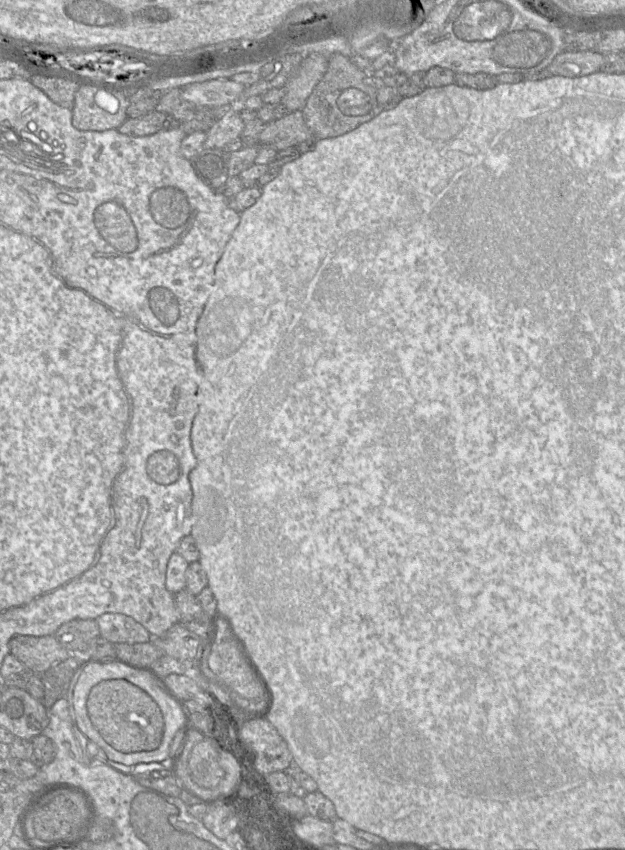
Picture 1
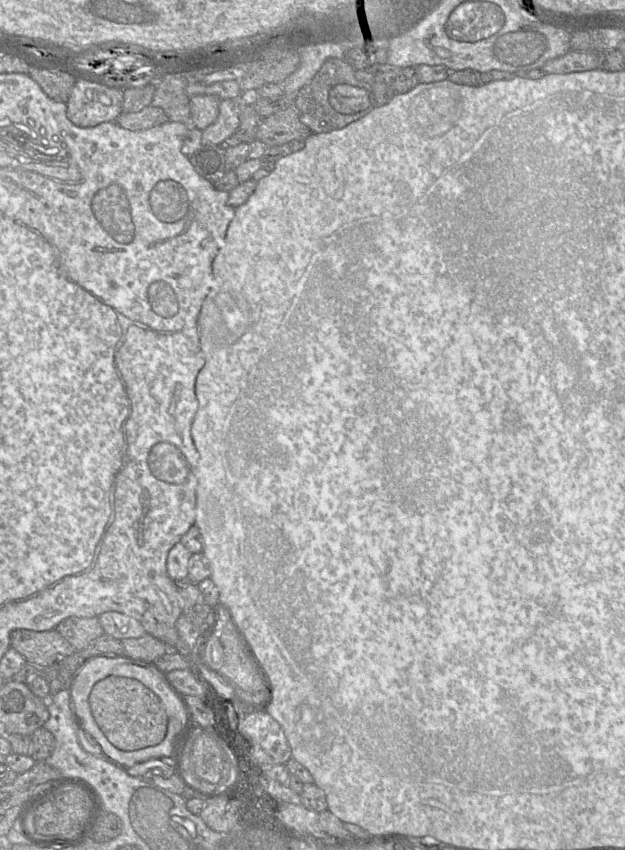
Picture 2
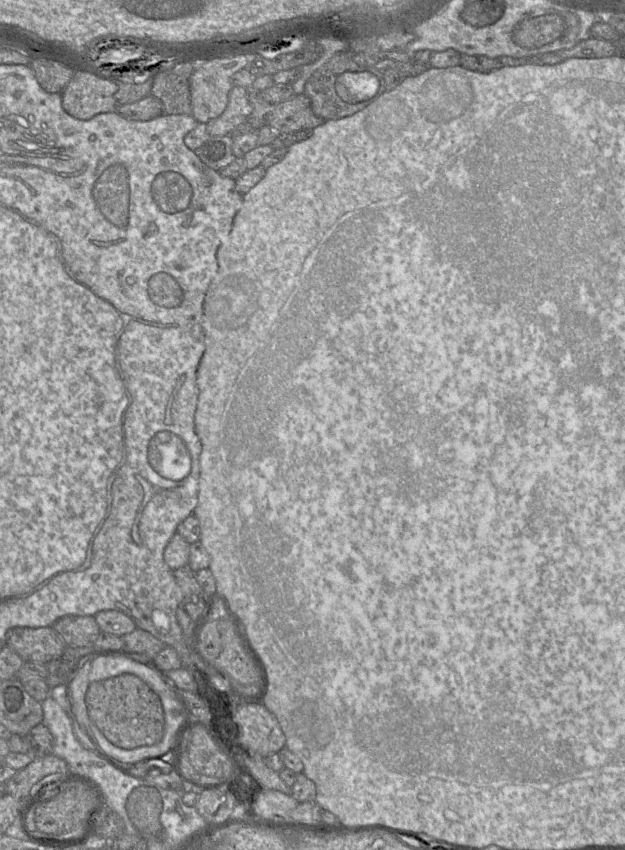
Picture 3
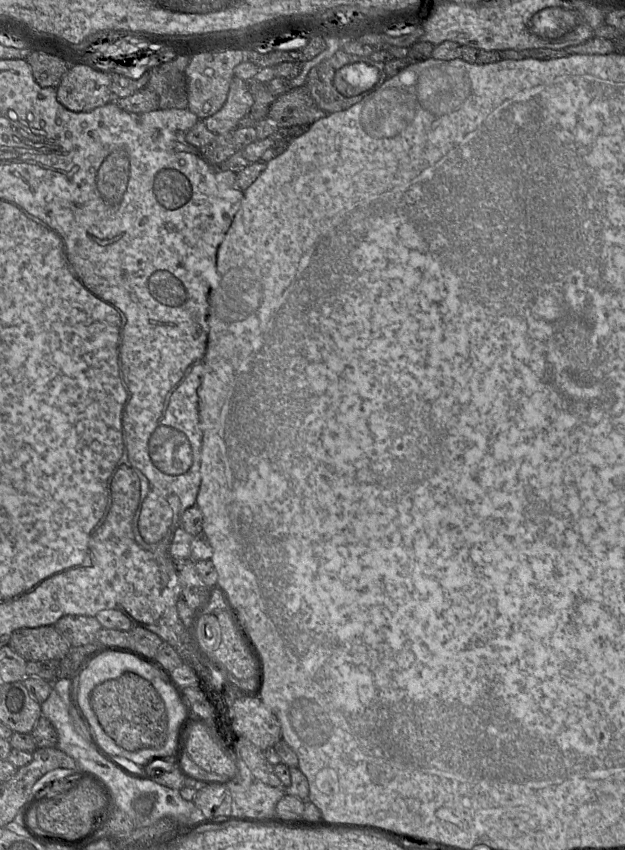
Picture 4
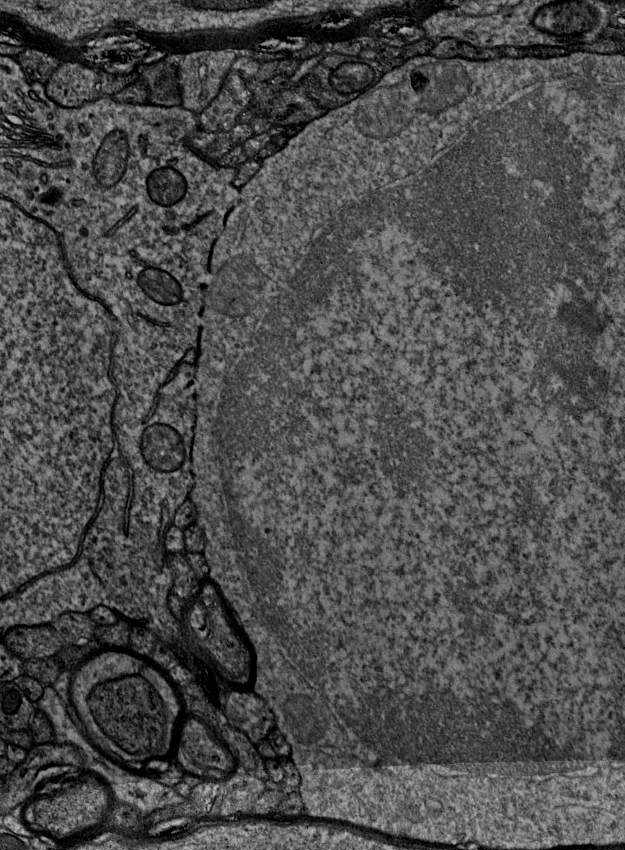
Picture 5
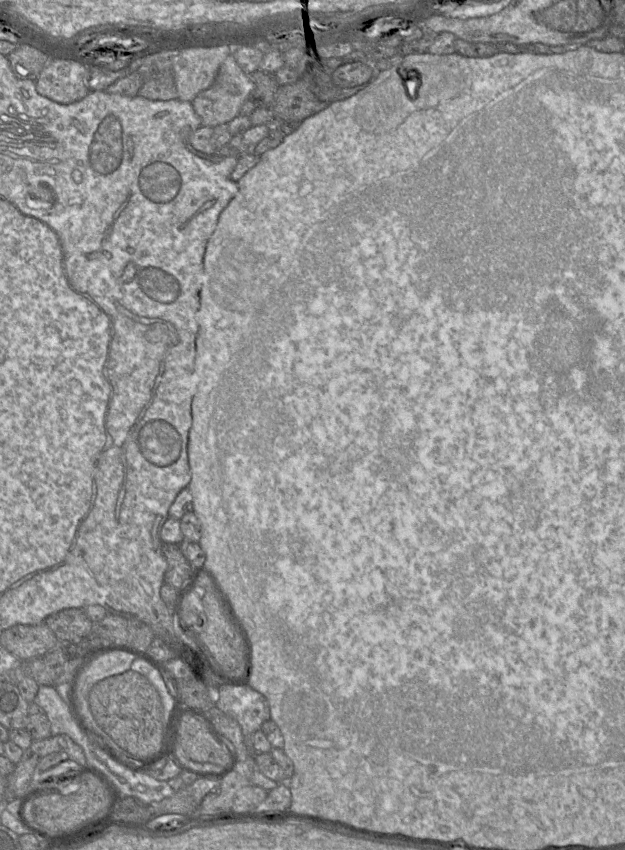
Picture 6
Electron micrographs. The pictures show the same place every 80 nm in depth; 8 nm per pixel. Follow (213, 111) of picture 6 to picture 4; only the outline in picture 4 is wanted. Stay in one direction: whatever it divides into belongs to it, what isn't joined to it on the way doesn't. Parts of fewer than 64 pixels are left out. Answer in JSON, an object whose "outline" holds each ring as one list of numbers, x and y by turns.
{"outline":[[233,77,223,107,212,116,201,120,214,134,232,133,239,121,247,116,253,105,253,98,243,79]]}

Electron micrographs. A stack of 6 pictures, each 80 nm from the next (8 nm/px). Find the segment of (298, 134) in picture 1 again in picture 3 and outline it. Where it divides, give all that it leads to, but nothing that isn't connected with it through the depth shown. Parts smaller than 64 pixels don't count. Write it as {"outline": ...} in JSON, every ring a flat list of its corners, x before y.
{"outline":[[299,94,273,105,267,124,280,133,292,133,313,130,324,121,314,114,308,97]]}

